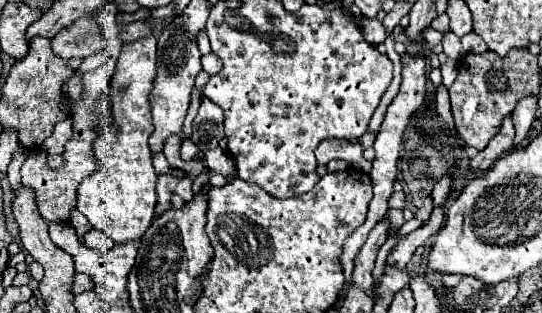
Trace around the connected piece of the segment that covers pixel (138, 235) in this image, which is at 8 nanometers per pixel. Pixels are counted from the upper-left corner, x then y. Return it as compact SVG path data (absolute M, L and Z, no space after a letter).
M154 35L122 45L122 53L118 57L110 89L102 95L102 99L110 107L110 123L118 127L118 139L116 143L108 143L106 139L98 137L94 145L98 169L90 177L86 177L78 187L78 211L90 221L92 227L108 233L116 245L142 239L154 219L156 171L152 165L152 151L148 147L148 137L154 125L150 121L150 105L146 101L146 97L150 95L150 81L154 81L154 69Z

